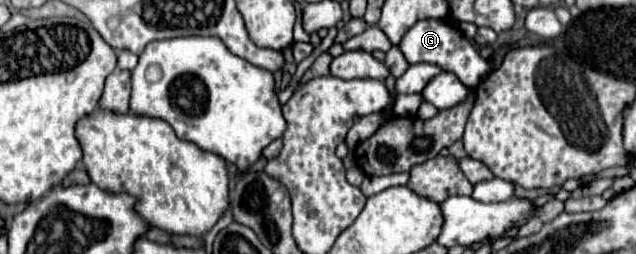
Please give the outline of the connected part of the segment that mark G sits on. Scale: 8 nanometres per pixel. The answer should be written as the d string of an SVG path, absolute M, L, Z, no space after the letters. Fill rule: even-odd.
M419 20L419 22L403 36L403 40L401 40L401 44L399 44L399 50L403 52L403 56L405 56L405 60L407 60L409 64L419 64L419 62L435 64L435 66L439 66L441 70L449 70L449 72L457 74L457 78L459 78L463 84L471 86L471 88L475 88L475 86L479 84L479 80L489 72L487 60L483 60L483 58L479 56L479 52L477 52L475 46L465 38L465 34L463 34L459 28L455 28L455 26L451 26L451 24L443 22L443 20Z

